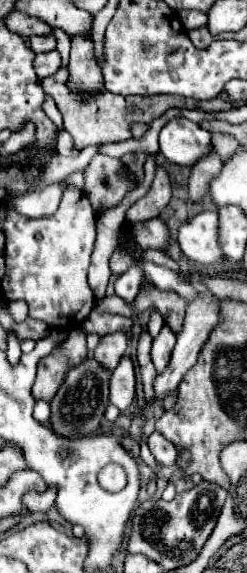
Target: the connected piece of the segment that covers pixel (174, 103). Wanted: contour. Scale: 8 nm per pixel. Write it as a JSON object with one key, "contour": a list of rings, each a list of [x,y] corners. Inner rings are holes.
{"contour":[[[59,69],[55,75],[43,79],[43,89],[47,95],[51,95],[57,103],[57,109],[61,113],[65,113],[65,131],[71,133],[75,147],[77,149],[85,149],[87,145],[101,145],[101,143],[119,143],[119,141],[127,141],[131,139],[131,129],[129,123],[131,121],[141,121],[141,123],[151,123],[153,119],[157,119],[159,115],[163,115],[167,109],[171,107],[187,107],[187,109],[199,109],[199,111],[219,111],[223,109],[231,109],[231,103],[221,103],[221,99],[217,101],[207,101],[207,103],[199,103],[193,99],[185,99],[185,97],[169,97],[169,95],[157,95],[157,97],[123,97],[123,95],[113,95],[109,91],[99,91],[97,95],[89,95],[87,99],[83,99],[81,95],[73,93],[67,89],[67,69]]]}

